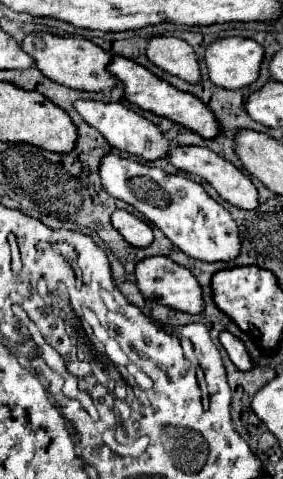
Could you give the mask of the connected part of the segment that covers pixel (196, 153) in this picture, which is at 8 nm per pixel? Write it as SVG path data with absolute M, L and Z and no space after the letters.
M176 146L168 152L168 162L188 174L196 174L200 178L204 178L226 202L230 202L236 208L244 208L244 210L254 210L258 204L258 192L254 188L254 184L250 182L250 178L246 174L242 174L236 166L232 166L228 160L220 158L218 154L214 154L208 148L200 148L200 146Z

